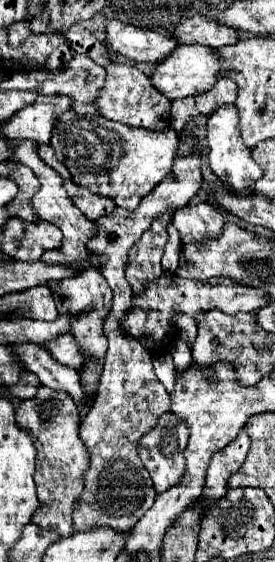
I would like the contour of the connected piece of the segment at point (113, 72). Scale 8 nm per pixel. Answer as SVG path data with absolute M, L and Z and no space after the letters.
M110 64L106 66L106 86L98 94L98 110L102 116L138 128L164 128L170 122L170 100L162 96L150 82L150 78L134 66Z

